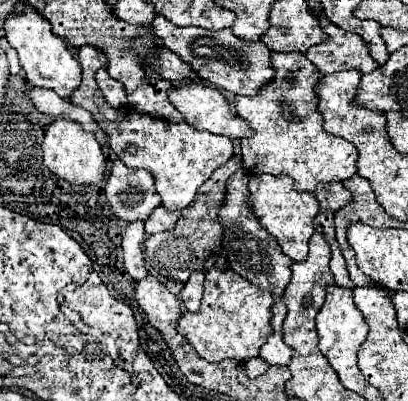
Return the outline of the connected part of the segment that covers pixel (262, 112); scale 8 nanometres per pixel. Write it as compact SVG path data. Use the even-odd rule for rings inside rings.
M271 52L271 58L275 68L273 82L261 88L257 96L235 96L233 102L237 114L245 118L255 130L251 138L241 140L239 144L243 168L251 174L267 172L279 176L281 172L285 172L295 180L295 188L299 192L313 192L321 182L343 182L351 178L357 170L357 150L351 146L351 142L327 134L323 130L323 118L317 112L315 86L323 76L303 54ZM285 108L301 112L301 120L287 122L283 116Z

